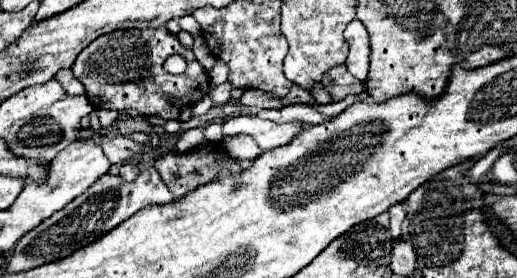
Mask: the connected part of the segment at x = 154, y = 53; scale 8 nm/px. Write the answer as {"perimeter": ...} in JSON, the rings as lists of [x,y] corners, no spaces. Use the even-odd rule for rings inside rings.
{"perimeter":[[[165,27],[161,29],[117,29],[113,33],[97,37],[97,41],[89,43],[89,49],[83,49],[77,55],[77,61],[71,67],[73,75],[85,85],[85,93],[95,109],[109,111],[127,111],[135,109],[139,115],[157,115],[161,119],[179,119],[181,105],[169,105],[169,97],[173,101],[185,101],[185,105],[193,105],[207,95],[209,75],[197,63],[191,49],[183,47],[175,35],[171,35]],[[179,53],[187,59],[187,71],[181,75],[169,75],[163,69],[163,61]]]}

